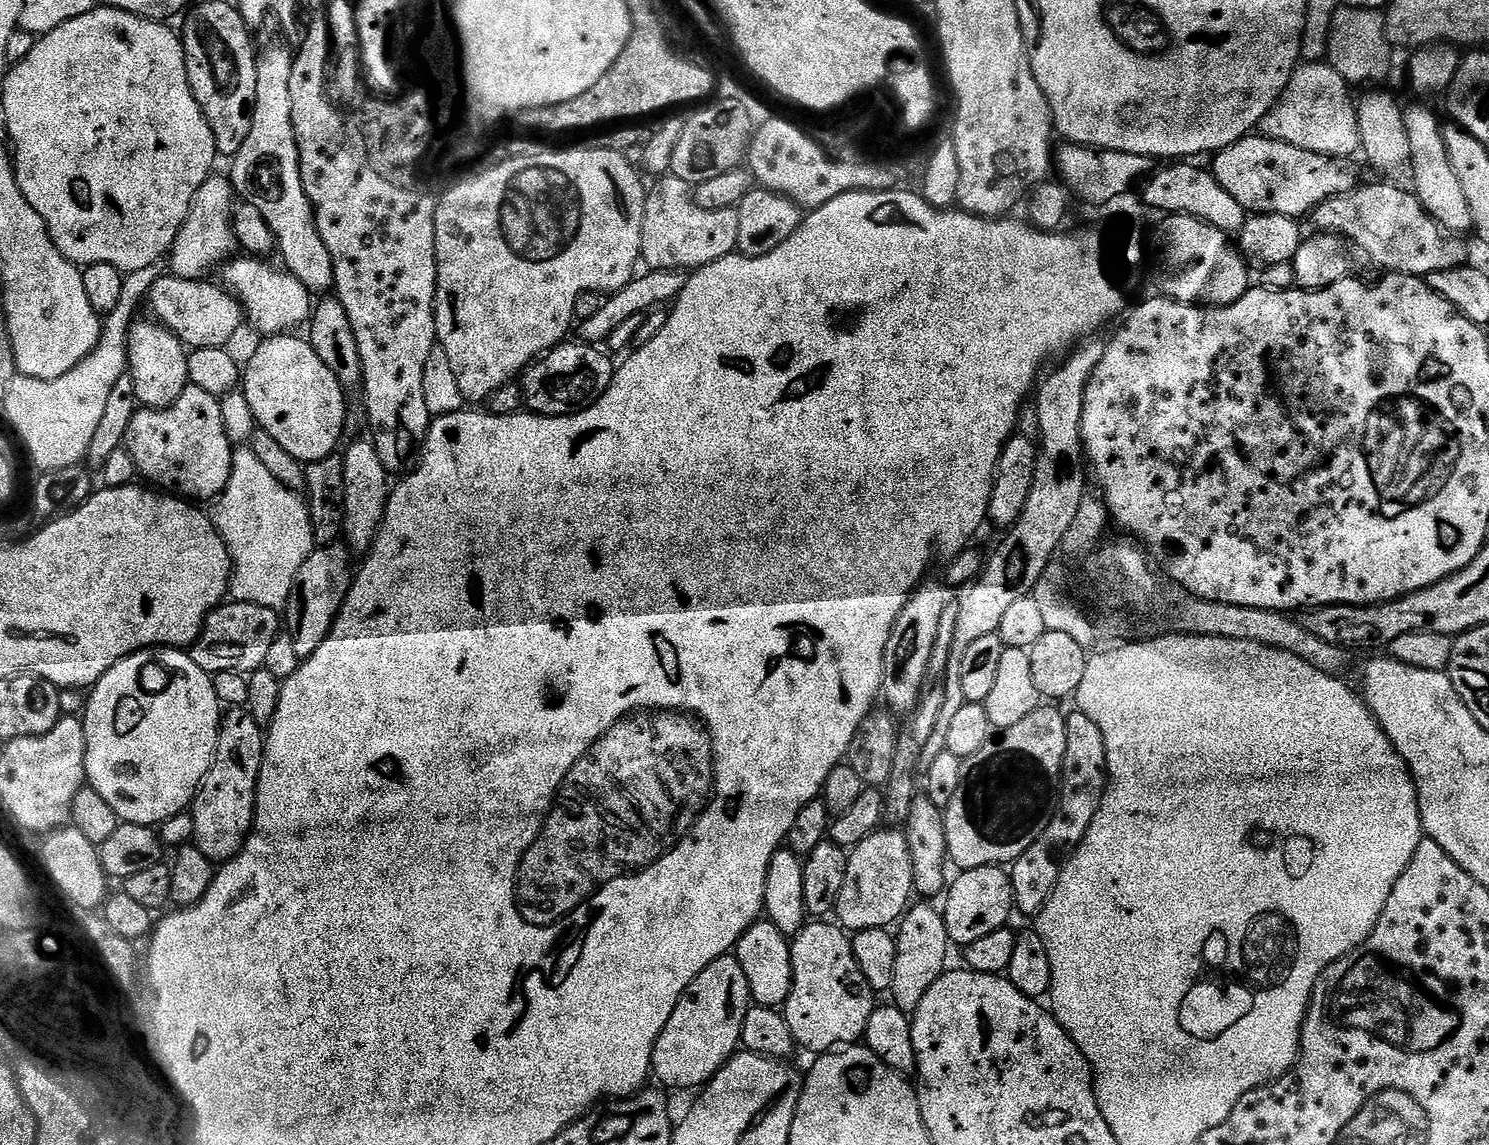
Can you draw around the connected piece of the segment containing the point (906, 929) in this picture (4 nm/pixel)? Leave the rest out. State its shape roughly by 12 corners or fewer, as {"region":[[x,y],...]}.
{"region":[[913,903],[899,921],[891,1003],[918,1010],[946,971],[939,907]]}

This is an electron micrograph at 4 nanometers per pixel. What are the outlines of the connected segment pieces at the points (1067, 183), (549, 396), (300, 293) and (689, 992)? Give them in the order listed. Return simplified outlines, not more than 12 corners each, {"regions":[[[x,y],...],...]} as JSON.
{"regions":[[[1057,147],[1059,183],[1095,206],[1133,191],[1154,168],[1146,156]],[[561,343],[528,365],[537,416],[585,412],[610,386],[599,347]],[[229,259],[223,290],[261,337],[307,325],[308,288],[263,259]],[[729,954],[685,990],[651,1071],[703,1089],[741,1047],[750,982]]]}

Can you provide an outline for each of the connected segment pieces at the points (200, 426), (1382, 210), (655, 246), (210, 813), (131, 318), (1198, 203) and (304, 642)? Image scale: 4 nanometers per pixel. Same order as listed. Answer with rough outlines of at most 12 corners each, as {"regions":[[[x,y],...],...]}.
{"regions":[[[189,386],[138,410],[137,473],[181,501],[215,501],[234,446],[220,401]],[[1357,187],[1312,213],[1391,275],[1463,267],[1415,193]],[[671,174],[647,189],[649,269],[704,268],[736,252],[735,208],[702,210]],[[223,717],[190,815],[205,860],[240,853],[256,818],[265,729]],[[164,260],[124,276],[98,346],[70,374],[17,374],[2,402],[41,473],[87,457],[128,331]],[[1176,162],[1143,185],[1144,207],[1240,233],[1244,208],[1207,167]],[[343,543],[294,574],[282,616],[300,661],[332,633],[350,587]]]}

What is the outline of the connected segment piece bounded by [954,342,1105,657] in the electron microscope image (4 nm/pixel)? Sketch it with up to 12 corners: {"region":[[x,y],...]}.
{"region":[[1105,345],[1034,392],[1022,518],[955,609],[954,654],[994,636],[1061,551],[1086,489],[1082,414]]}

